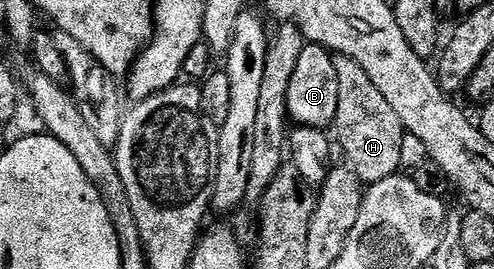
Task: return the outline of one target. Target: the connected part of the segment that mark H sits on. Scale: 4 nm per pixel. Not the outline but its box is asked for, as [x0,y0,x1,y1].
[333,55,405,185]

